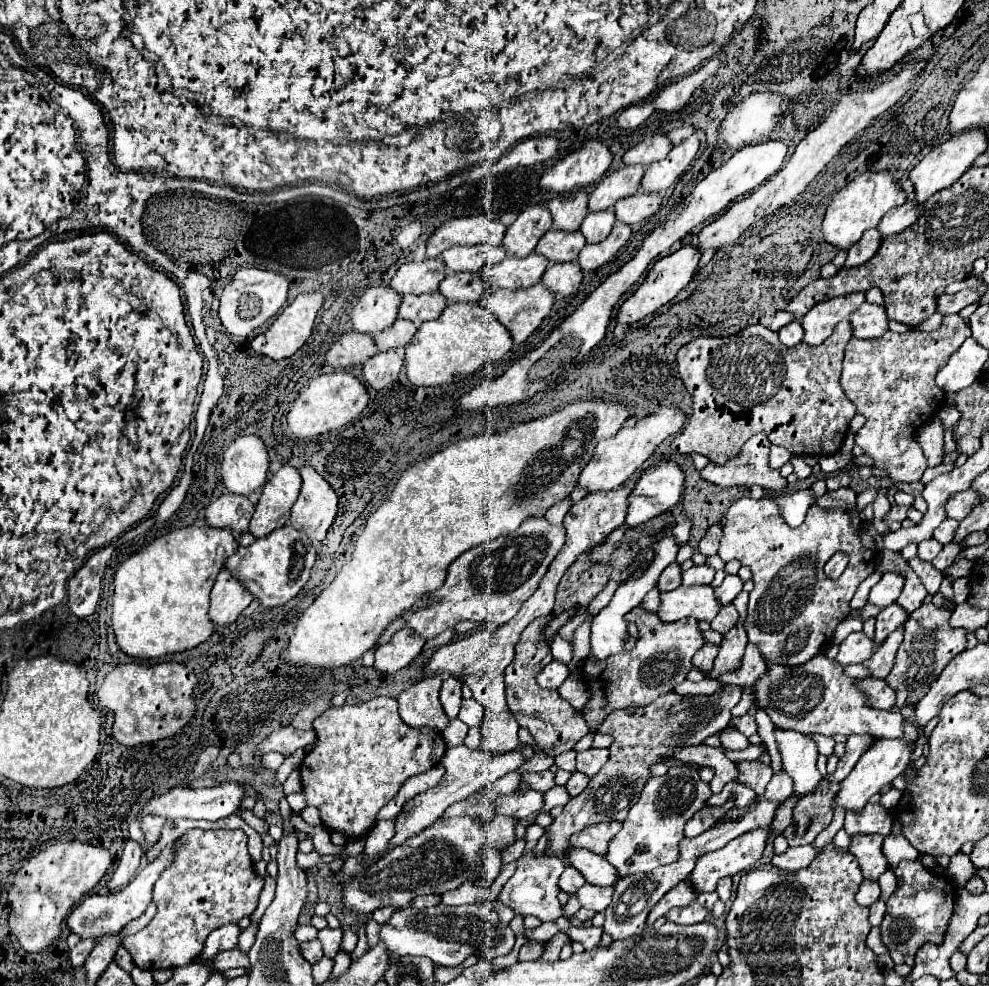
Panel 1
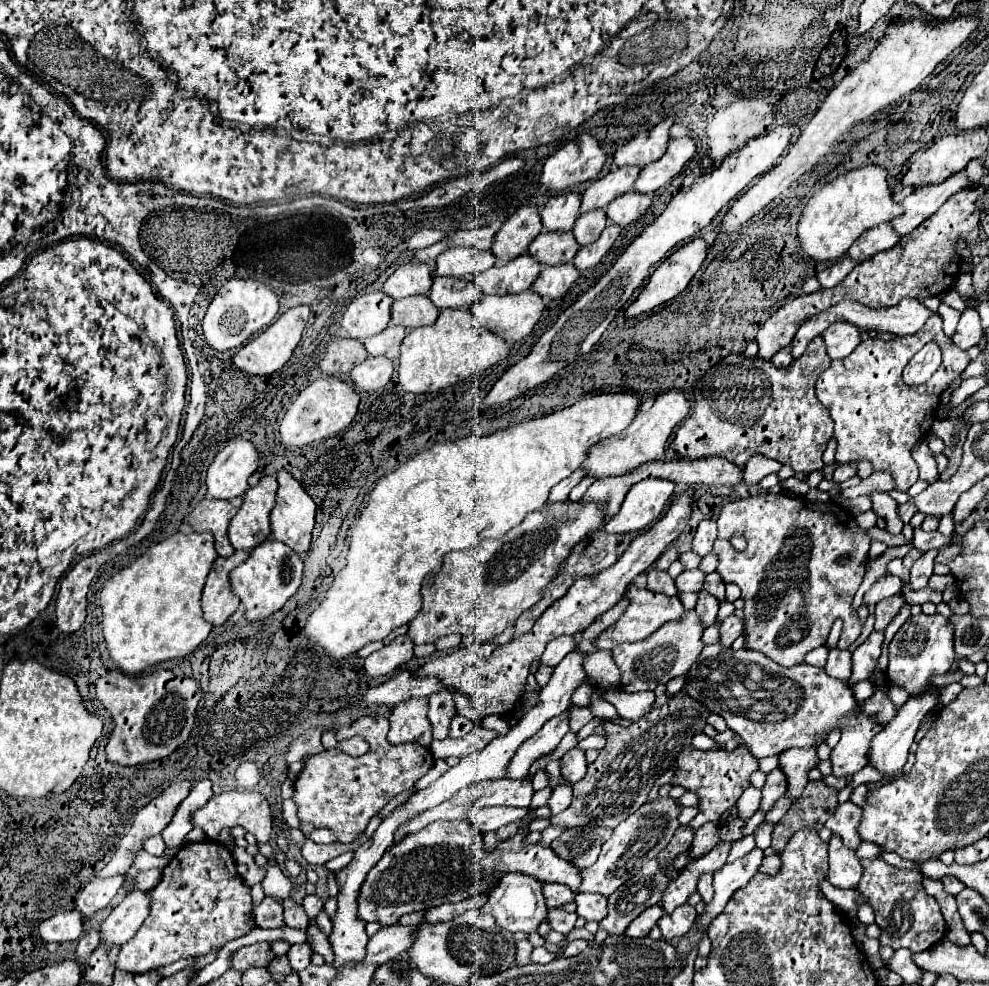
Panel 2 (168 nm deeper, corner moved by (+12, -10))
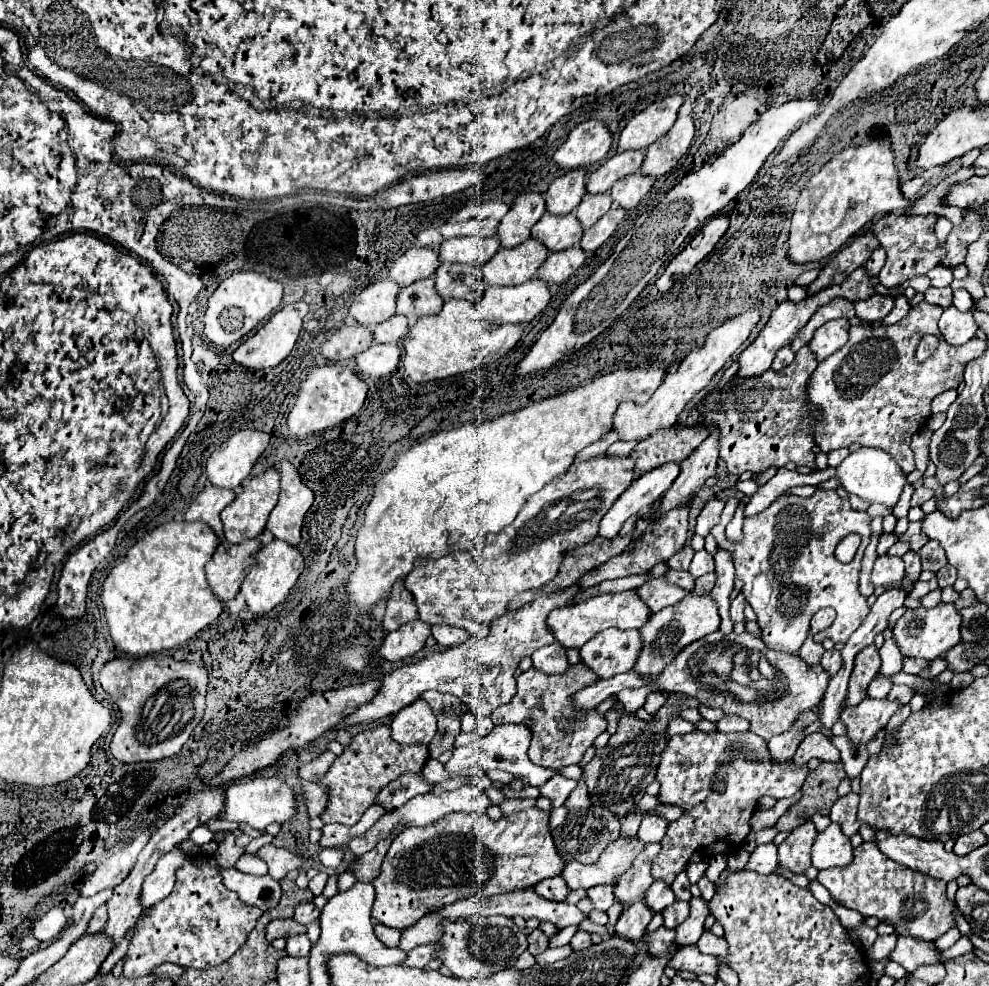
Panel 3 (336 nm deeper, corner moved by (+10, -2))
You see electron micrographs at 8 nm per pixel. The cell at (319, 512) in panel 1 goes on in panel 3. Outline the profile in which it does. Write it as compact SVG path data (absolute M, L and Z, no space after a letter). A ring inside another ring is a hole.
M290 462L280 464L282 474L282 492L276 508L272 510L266 528L290 546L300 544L300 532L304 516L314 502L314 492L300 480L296 468Z

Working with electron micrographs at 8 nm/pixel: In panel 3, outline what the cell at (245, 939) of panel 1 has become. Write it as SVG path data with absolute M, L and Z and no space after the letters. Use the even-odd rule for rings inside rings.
M244 854L238 862L236 868L240 868L246 874L254 874L254 876L266 876L268 874L268 866L266 862L262 862L260 858L256 858L254 854Z

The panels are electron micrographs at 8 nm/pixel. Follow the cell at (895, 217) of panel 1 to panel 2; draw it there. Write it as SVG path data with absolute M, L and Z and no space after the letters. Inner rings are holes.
M960 170L958 174L954 174L954 178L946 178L946 182L938 182L938 186L922 186L922 190L916 190L902 202L904 214L890 222L892 228L900 236L910 234L926 218L930 218L952 194L956 194L958 190L970 184L972 180L968 180L966 170Z

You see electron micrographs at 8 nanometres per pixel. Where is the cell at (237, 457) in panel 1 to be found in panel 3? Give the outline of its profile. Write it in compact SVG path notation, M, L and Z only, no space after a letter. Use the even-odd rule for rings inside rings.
M240 430L218 446L208 462L206 476L218 488L238 488L266 450L270 436L258 430Z

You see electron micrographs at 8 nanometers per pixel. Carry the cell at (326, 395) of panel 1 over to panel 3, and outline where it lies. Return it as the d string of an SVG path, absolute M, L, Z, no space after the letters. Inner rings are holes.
M326 364L326 366L314 368L308 374L308 378L302 382L296 404L288 414L290 434L304 436L304 434L314 434L314 432L322 432L338 426L340 422L348 420L362 408L366 392L368 392L366 382L360 380L348 366Z

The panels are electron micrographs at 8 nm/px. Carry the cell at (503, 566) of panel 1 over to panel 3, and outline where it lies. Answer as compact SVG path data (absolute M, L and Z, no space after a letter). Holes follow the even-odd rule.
M600 456L600 458L590 460L590 462L572 464L570 470L568 470L564 476L556 478L556 482L548 482L548 486L544 486L544 490L532 494L532 498L528 498L526 506L520 510L520 514L516 516L516 520L514 520L510 526L506 526L506 528L504 528L502 532L498 532L498 534L488 534L488 538L486 538L486 548L474 548L474 550L466 550L466 552L452 552L452 554L442 556L442 558L438 558L438 560L418 560L416 566L414 566L414 570L412 570L412 574L408 574L408 578L404 580L404 584L406 584L406 588L414 594L414 602L416 602L416 606L418 606L420 620L424 620L426 624L432 624L432 626L436 626L436 624L448 624L448 626L464 628L464 630L468 630L470 636L484 636L484 634L488 634L490 624L492 624L496 618L500 618L500 616L504 616L504 614L508 612L508 604L510 604L510 600L512 600L514 596L518 596L518 594L522 594L522 592L526 592L526 590L540 590L542 586L546 586L548 582L552 582L552 580L556 578L556 574L558 574L558 568L560 568L560 562L564 560L564 554L566 554L568 550L572 550L572 548L584 546L586 542L590 542L590 540L598 534L598 524L600 524L600 520L606 516L606 512L610 510L610 506L614 504L614 500L630 486L630 482L632 482L634 478L636 478L636 476L632 474L632 460L630 460L628 456L622 458L622 460L614 460L614 458Z

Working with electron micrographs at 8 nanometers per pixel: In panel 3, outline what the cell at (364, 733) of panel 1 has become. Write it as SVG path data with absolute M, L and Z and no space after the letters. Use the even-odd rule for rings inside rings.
M378 724L374 728L366 728L352 738L350 744L344 746L342 756L334 760L330 770L316 778L314 782L328 790L328 804L320 818L328 822L338 822L346 826L354 826L362 814L376 802L376 796L388 782L400 778L406 772L418 774L426 760L430 758L426 744L398 744L390 738L390 726Z

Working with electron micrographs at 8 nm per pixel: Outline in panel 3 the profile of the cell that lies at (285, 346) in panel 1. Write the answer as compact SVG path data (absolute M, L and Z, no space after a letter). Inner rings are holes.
M294 302L294 304L284 306L262 328L258 328L254 336L250 336L246 342L242 342L234 350L234 354L232 354L234 362L238 362L238 364L242 364L246 368L252 368L252 370L272 368L272 366L280 364L290 354L290 350L294 348L296 338L298 338L298 332L302 328L302 318L306 316L306 312L308 312L308 304L306 302Z

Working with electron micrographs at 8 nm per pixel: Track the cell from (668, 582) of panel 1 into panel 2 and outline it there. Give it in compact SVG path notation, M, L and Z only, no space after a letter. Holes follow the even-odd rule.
M660 570L648 572L648 590L660 592L666 596L678 596L678 588L676 588L674 578L670 578L668 572L660 572Z

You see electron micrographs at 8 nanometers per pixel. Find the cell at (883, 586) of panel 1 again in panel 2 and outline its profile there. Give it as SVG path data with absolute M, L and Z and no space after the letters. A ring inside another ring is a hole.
M884 574L884 576L880 576L880 578L872 584L872 588L864 594L864 602L866 602L868 606L874 606L874 604L878 604L880 600L898 594L900 588L902 588L902 580L900 580L898 576L894 576L894 574Z

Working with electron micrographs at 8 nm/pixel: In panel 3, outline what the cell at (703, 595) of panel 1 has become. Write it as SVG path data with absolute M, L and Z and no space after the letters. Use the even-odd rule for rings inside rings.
M632 588L632 590L624 590L624 592L614 592L614 594L600 594L586 602L568 606L568 608L558 608L548 616L548 626L552 626L550 630L554 632L554 638L564 648L580 650L590 638L594 638L598 632L608 630L612 626L616 626L620 630L642 628L648 622L650 614L652 614L652 610L648 608L648 604L638 596L638 590Z

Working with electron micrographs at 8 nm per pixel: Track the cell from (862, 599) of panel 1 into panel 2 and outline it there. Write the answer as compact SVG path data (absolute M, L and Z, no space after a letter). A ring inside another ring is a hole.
M837 619L831 628L830 634L828 636L827 642L825 646L828 648L828 650L831 650L835 647L837 647L837 643L839 640L839 637L841 635L843 622L840 619Z

